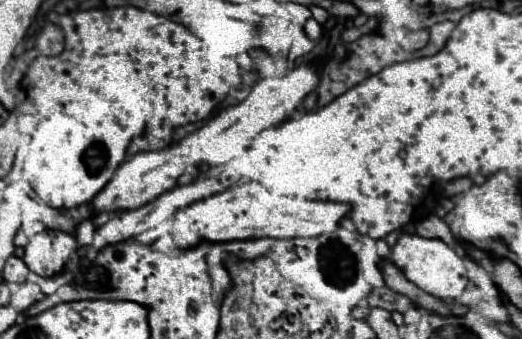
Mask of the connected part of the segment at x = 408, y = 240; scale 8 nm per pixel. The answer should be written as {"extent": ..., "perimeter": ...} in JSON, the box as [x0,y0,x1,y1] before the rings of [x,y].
{"extent":[390,233,468,299],"perimeter":[[[402,233],[398,237],[398,243],[392,249],[390,259],[402,269],[406,279],[410,279],[420,289],[424,289],[426,293],[440,297],[440,299],[458,297],[468,283],[462,257],[458,257],[456,251],[440,239],[426,239],[426,237],[420,237],[416,233]]]}

